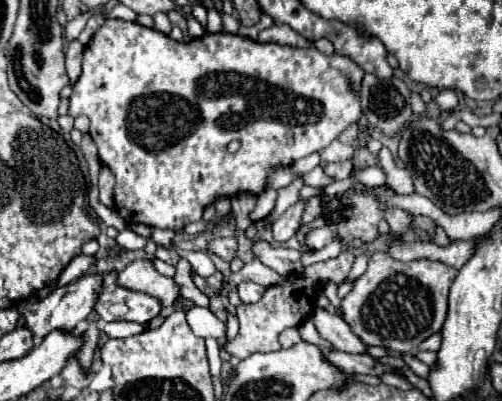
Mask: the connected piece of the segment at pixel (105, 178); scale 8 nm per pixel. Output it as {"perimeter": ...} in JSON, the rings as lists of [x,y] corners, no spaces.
{"perimeter":[[[101,166],[101,172],[99,172],[99,198],[101,198],[101,204],[105,204],[107,208],[111,208],[115,202],[113,202],[113,188],[115,188],[115,174],[107,168],[107,166]]]}

